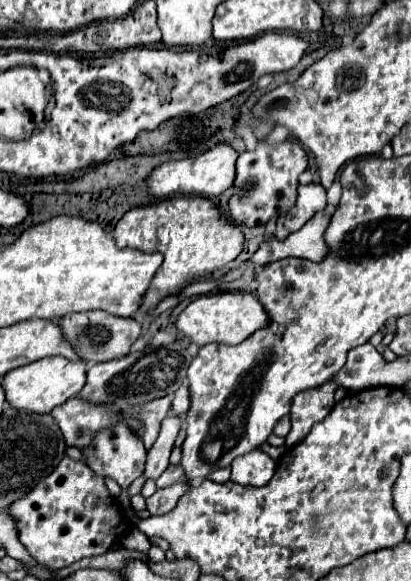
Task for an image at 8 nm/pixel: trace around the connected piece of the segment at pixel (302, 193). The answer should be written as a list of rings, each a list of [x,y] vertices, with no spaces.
[[[305,184],[297,186],[297,200],[289,214],[279,216],[277,220],[277,232],[275,236],[279,240],[287,238],[291,232],[299,230],[307,220],[313,218],[315,212],[323,210],[327,206],[325,200],[325,188],[321,184]]]

